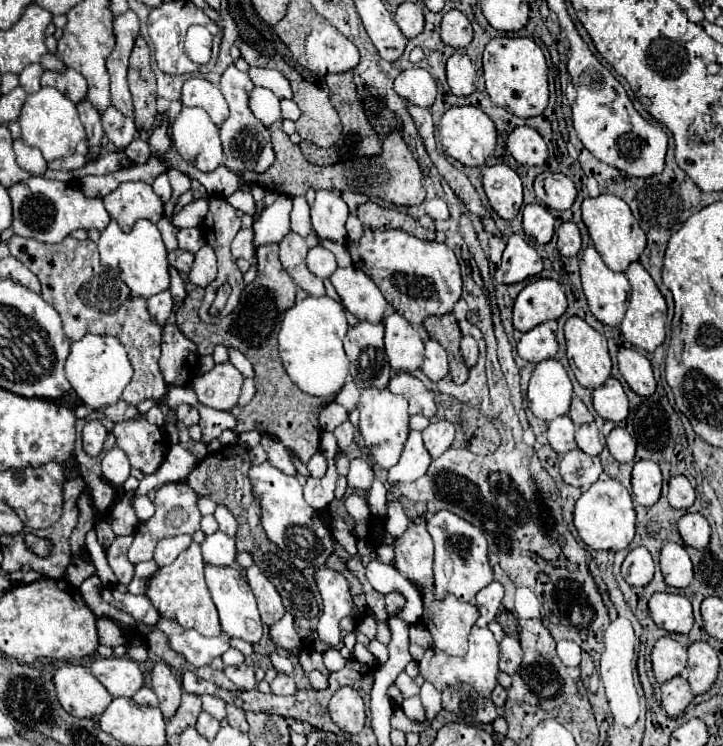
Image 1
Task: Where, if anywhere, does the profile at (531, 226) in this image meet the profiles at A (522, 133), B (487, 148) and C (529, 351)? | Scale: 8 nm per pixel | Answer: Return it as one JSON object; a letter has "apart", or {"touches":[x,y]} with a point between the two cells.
{"A":"apart","B":"apart","C":"apart"}

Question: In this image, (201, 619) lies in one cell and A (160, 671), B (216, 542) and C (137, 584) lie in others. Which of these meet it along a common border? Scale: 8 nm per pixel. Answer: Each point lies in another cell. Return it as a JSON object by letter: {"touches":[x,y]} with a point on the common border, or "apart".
{"A":"apart","B":{"touches":[202,555]},"C":{"touches":[148,585]}}

